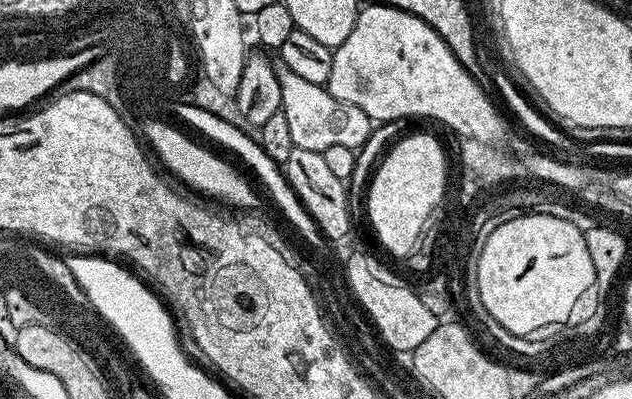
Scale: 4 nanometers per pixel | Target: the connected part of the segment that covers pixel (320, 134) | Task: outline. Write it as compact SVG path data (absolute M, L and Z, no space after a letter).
M278 66L281 95L283 96L282 113L289 119L289 131L293 134L293 143L297 149L324 153L332 146L344 146L354 151L361 150L371 137L372 119L353 103L342 102L334 98L324 86L308 83L301 75L293 75L289 67Z

